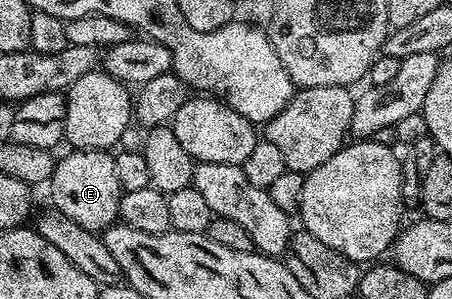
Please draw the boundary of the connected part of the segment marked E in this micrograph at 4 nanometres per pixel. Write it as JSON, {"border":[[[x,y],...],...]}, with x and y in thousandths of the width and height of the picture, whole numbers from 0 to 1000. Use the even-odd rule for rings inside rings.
{"border":[[[155,498],[124,532],[117,562],[113,625],[117,622],[115,686],[139,722],[166,736],[184,763],[208,776],[228,776],[261,739],[268,709],[263,589],[254,589],[254,525],[237,502]]]}

